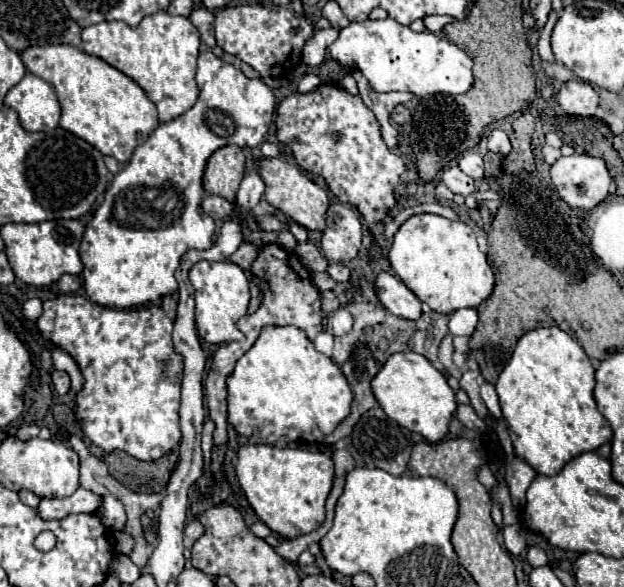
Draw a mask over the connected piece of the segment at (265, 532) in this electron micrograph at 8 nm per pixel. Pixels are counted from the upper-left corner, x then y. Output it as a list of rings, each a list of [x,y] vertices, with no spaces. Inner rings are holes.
[[[257,522],[253,524],[252,526],[250,526],[250,529],[252,529],[252,533],[254,535],[261,537],[263,539],[272,535],[272,536],[277,536],[278,538],[283,539],[283,540],[288,540],[287,537],[278,533],[275,533],[270,528],[268,528],[264,523],[261,523],[261,522]]]

